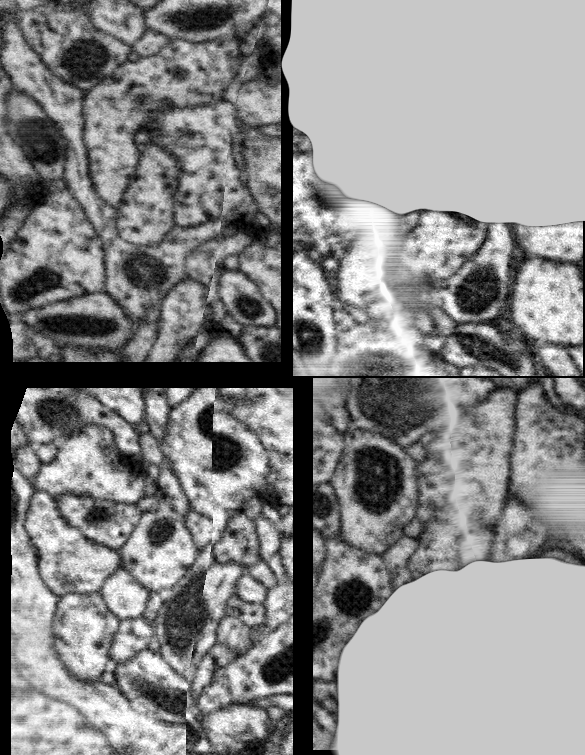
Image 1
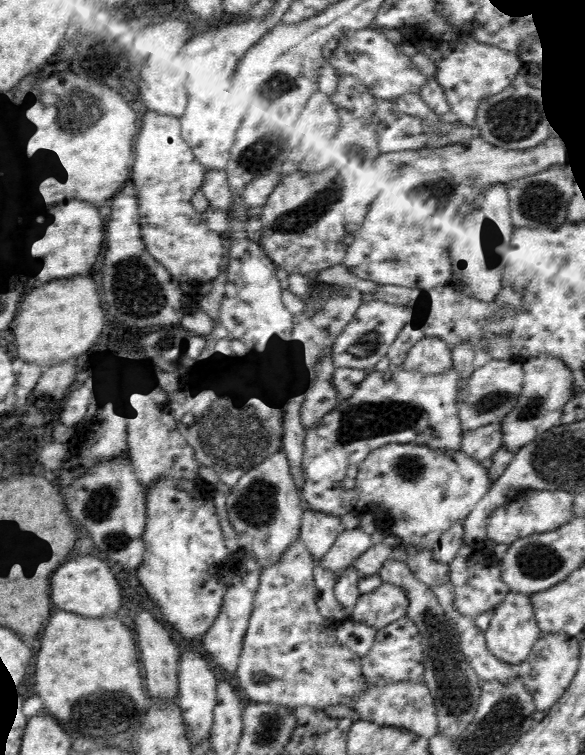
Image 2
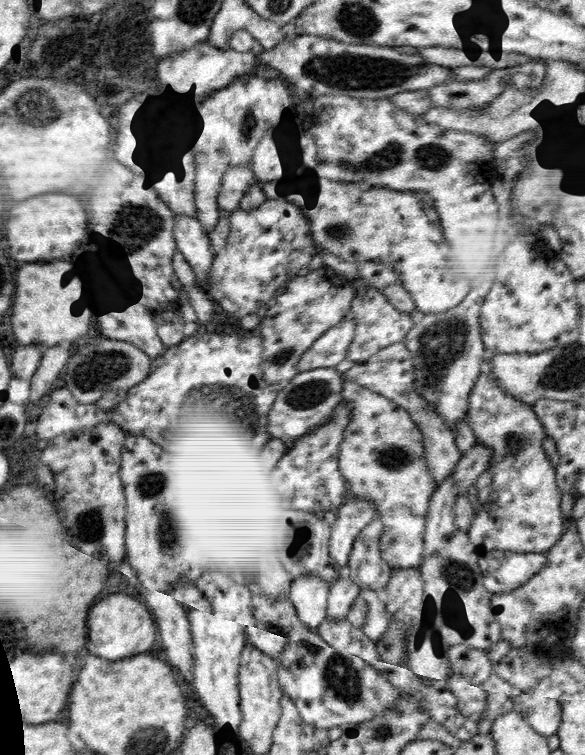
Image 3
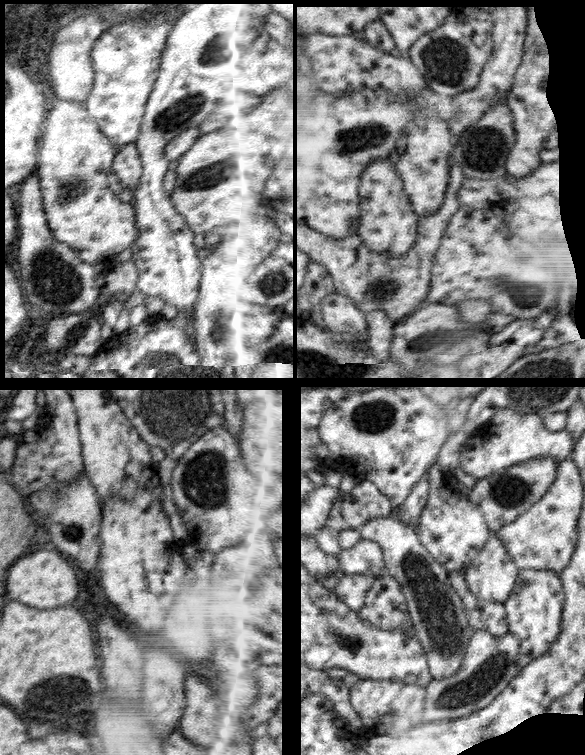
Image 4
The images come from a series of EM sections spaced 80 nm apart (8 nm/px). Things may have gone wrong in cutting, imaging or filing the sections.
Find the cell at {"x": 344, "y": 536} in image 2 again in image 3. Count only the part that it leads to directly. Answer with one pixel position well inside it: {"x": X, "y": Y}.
{"x": 310, "y": 598}

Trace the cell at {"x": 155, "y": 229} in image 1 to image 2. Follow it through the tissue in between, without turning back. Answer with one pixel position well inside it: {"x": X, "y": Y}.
{"x": 472, "y": 262}

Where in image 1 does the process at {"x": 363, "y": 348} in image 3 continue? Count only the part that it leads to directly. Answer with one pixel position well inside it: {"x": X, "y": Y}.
{"x": 204, "y": 265}

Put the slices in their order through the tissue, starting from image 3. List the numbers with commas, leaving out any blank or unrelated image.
3, 1, 4, 2

